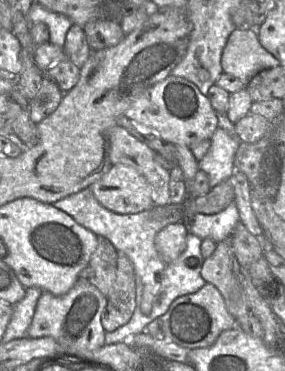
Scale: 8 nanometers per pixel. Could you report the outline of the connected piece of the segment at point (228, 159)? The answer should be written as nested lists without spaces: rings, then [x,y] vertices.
[[[221,128],[212,135],[207,153],[198,161],[199,170],[208,175],[211,188],[234,175],[234,155],[240,143],[238,137],[230,136]]]

